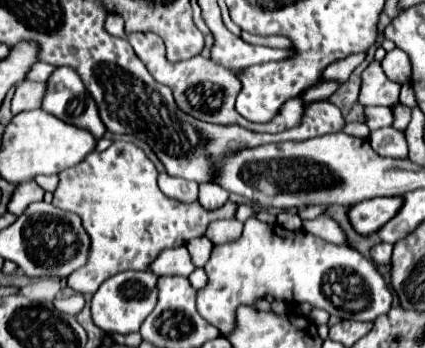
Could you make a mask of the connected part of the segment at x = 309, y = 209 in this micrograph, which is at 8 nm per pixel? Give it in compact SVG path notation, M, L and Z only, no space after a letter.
M307 205L305 209L299 211L299 217L301 217L301 219L315 219L315 217L323 215L325 211L327 211L325 205Z

